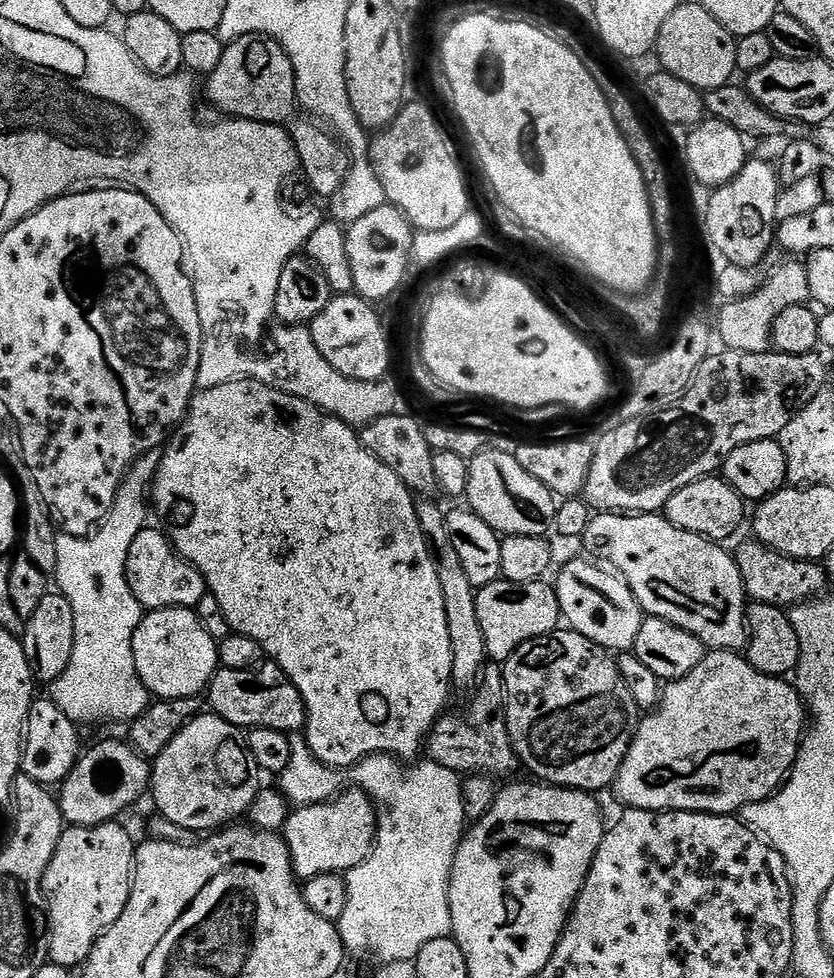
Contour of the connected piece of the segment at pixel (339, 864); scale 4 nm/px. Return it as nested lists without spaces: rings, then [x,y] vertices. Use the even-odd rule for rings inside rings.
[[[349,787],[322,804],[296,806],[288,813],[282,833],[290,850],[292,870],[301,881],[318,874],[346,874],[372,853],[376,839],[376,821],[373,805],[365,792]]]

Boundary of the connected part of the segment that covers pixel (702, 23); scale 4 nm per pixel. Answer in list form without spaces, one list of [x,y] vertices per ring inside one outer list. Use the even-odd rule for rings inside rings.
[[[698,2],[681,3],[679,8],[666,18],[656,39],[654,56],[660,59],[659,67],[665,72],[690,82],[690,86],[701,90],[721,88],[737,75],[736,40]]]

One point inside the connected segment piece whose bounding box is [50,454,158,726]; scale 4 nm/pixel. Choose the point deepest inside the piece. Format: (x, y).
(100, 684)

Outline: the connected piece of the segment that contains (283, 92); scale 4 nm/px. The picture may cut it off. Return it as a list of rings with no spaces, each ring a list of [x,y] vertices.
[[[250,34],[229,43],[222,54],[222,63],[219,64],[218,70],[214,70],[211,76],[207,77],[206,84],[209,102],[220,111],[220,114],[228,118],[257,120],[263,124],[284,126],[287,125],[287,120],[298,112],[294,66],[291,65],[284,47],[268,36]]]

